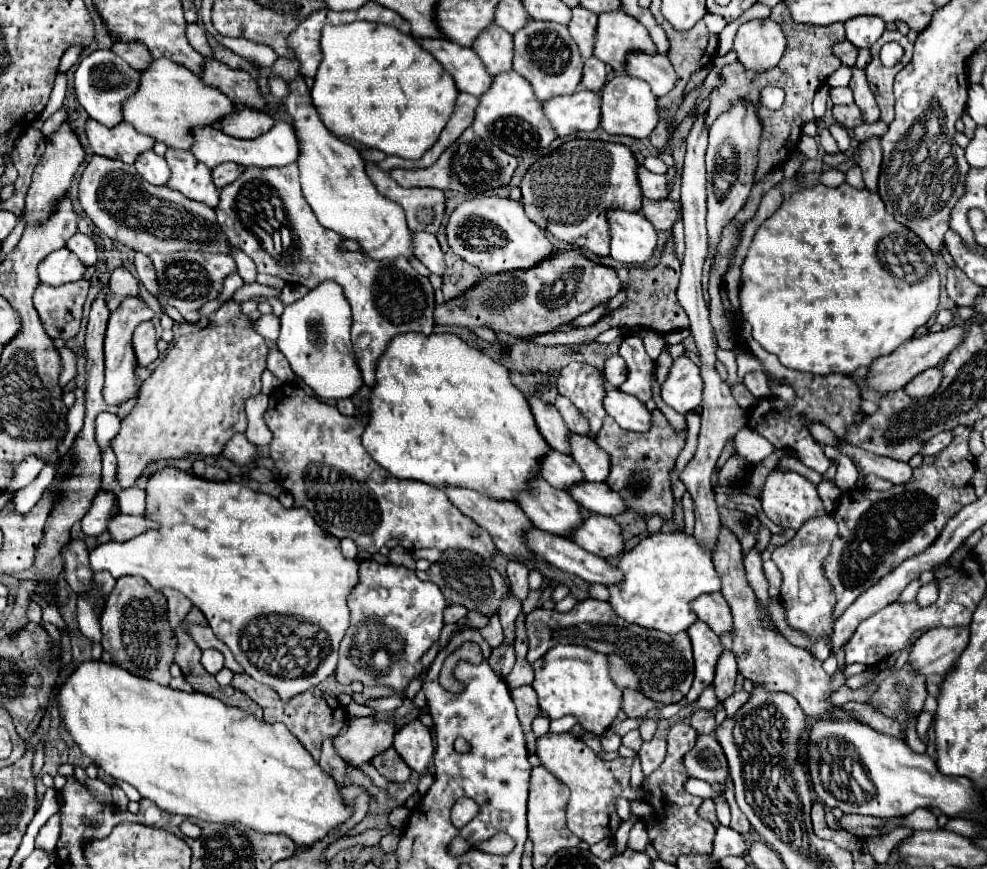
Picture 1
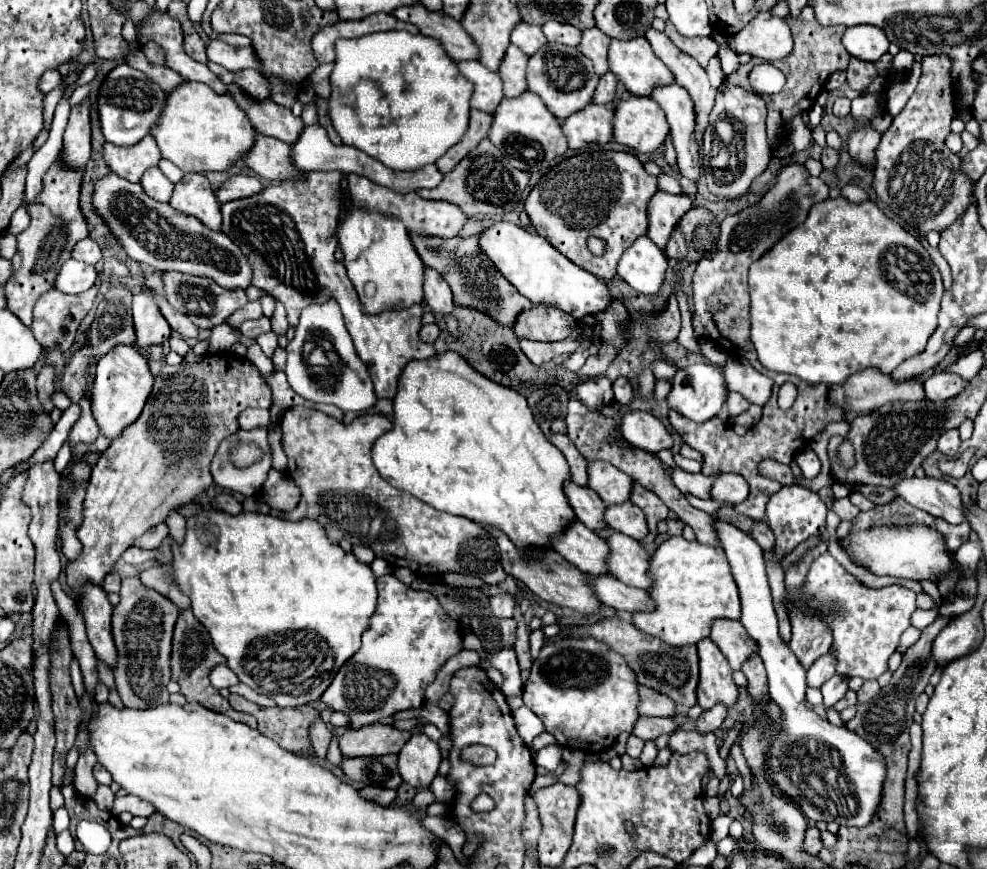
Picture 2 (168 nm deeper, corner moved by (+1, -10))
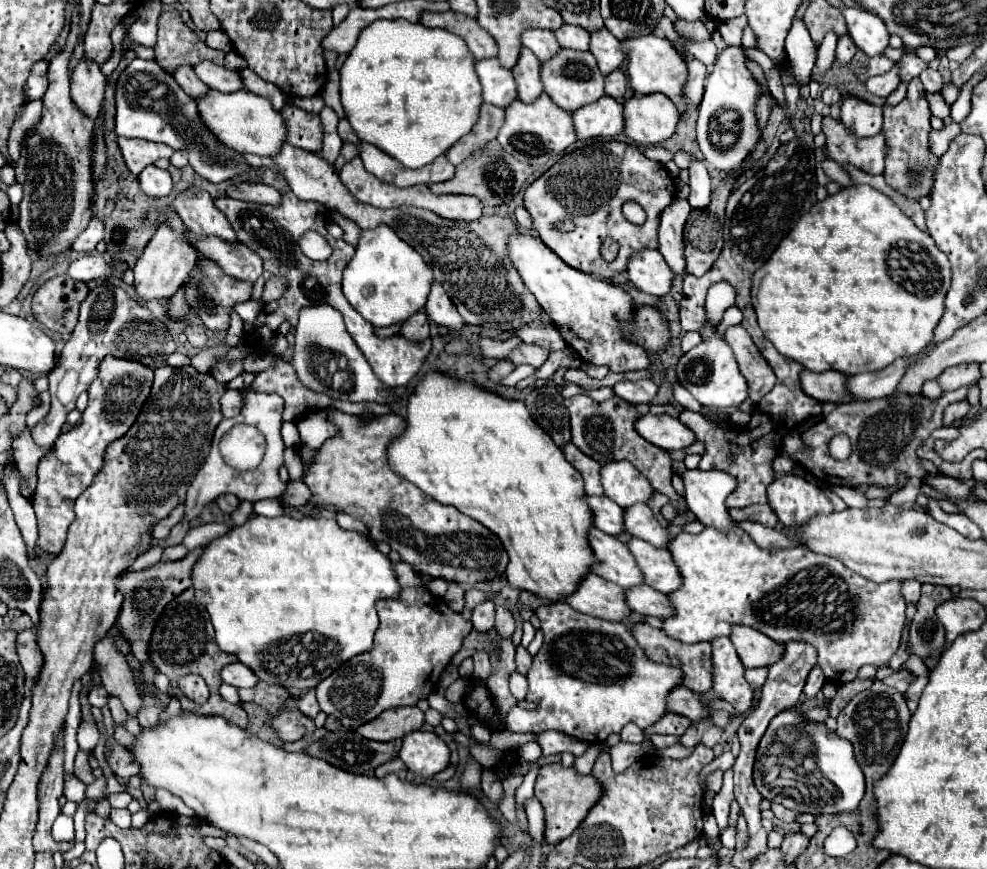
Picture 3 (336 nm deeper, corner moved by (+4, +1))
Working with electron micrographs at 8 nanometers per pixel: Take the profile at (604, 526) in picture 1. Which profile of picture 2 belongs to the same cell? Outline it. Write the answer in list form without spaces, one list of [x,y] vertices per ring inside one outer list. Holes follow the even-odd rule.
[[[621,532],[609,534],[605,542],[609,544],[607,568],[611,576],[615,576],[627,586],[637,586],[647,590],[647,586],[651,584],[651,580],[647,578],[649,554],[643,550],[643,546]]]

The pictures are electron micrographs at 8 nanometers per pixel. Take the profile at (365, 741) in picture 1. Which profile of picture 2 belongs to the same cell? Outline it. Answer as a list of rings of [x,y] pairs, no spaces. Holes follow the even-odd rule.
[[[369,724],[361,726],[359,730],[347,730],[339,738],[339,748],[345,758],[397,754],[401,746],[409,740],[409,736],[409,732],[401,732],[385,724]]]

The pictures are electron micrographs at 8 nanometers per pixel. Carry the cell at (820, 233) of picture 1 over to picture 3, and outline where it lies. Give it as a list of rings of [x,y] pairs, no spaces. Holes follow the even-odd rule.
[[[852,185],[848,189],[838,191],[836,195],[828,195],[822,203],[816,203],[798,221],[798,225],[786,235],[786,239],[782,239],[782,243],[772,253],[768,263],[754,273],[752,305],[756,309],[758,325],[764,333],[764,337],[784,357],[790,357],[790,359],[802,363],[804,369],[810,369],[810,371],[816,371],[816,373],[832,369],[832,371],[840,371],[844,375],[858,375],[858,373],[864,373],[864,371],[880,371],[880,369],[888,367],[890,363],[894,363],[900,357],[916,355],[934,339],[934,329],[936,329],[940,317],[944,315],[944,297],[950,289],[950,279],[952,279],[950,261],[946,259],[946,255],[938,249],[934,239],[926,231],[920,231],[914,225],[914,221],[906,213],[902,213],[902,209],[890,197],[886,197],[884,193],[876,191],[870,185]]]

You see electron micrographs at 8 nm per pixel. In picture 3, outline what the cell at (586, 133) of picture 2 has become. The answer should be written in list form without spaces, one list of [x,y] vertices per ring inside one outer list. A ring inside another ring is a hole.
[[[602,97],[586,107],[580,107],[572,113],[574,127],[580,141],[596,139],[596,137],[616,137],[624,131],[624,115],[622,103],[612,97]]]

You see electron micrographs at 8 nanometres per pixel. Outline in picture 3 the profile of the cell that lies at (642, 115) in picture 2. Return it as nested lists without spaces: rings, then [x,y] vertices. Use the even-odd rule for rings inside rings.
[[[662,95],[632,97],[624,103],[624,133],[640,145],[656,145],[670,139],[678,125],[678,109]]]

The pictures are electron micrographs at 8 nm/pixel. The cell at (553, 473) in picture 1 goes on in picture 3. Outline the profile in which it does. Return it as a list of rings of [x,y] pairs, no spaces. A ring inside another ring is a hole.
[[[600,495],[600,497],[586,497],[586,501],[594,511],[594,525],[600,531],[614,537],[626,533],[624,509],[620,509],[612,499],[608,499],[606,495]]]

